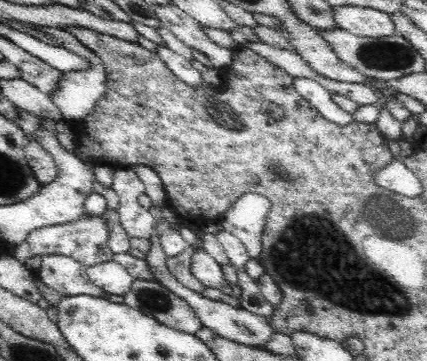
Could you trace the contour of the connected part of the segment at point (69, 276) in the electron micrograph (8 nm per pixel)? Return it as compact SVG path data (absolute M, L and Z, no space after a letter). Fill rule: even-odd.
M66 255L41 256L41 266L36 275L44 285L63 296L91 295L108 297L101 287L87 277L85 267Z

